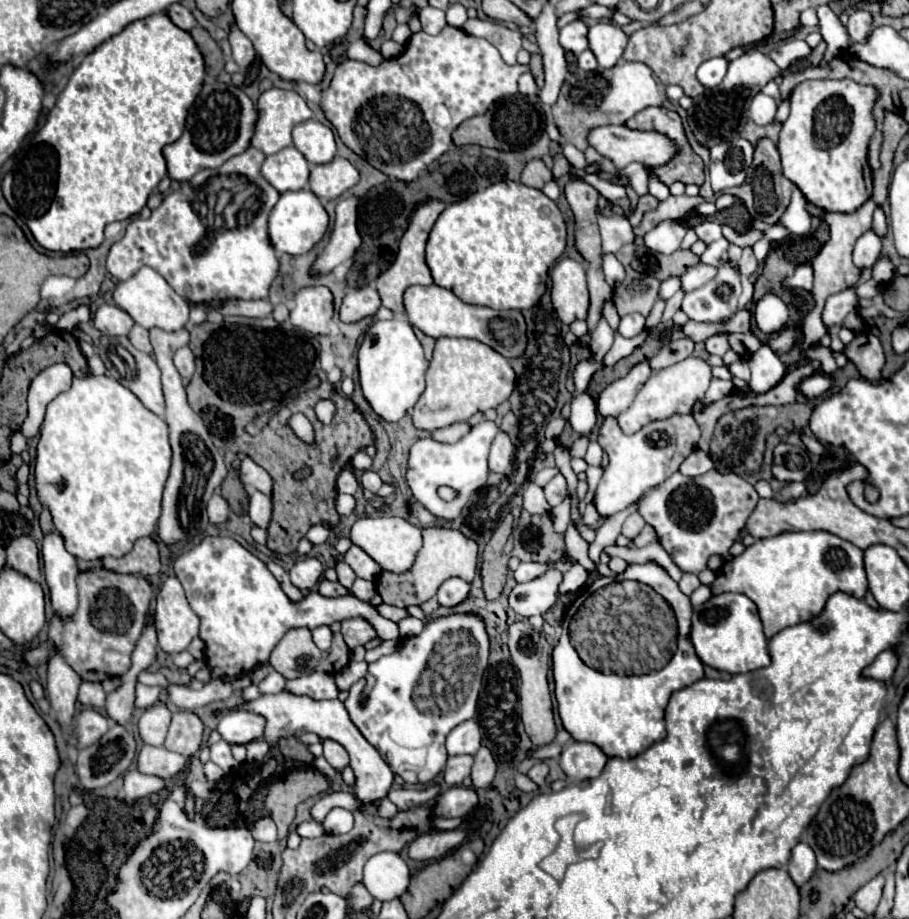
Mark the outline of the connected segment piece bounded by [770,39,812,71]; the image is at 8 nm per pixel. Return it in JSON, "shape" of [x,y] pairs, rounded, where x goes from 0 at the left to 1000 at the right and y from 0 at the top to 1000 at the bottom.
{"shape":[[[867,42],[867,45],[858,47],[858,49],[847,58],[847,62],[849,62],[849,66],[851,66],[860,77],[865,77],[873,66],[889,62],[891,55],[893,55],[893,53],[889,51],[887,45]]]}

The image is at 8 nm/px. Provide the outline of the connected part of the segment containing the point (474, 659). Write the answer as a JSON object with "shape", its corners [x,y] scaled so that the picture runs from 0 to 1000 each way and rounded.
{"shape":[[[519,667],[473,674],[462,691],[440,697],[440,706],[436,711],[422,713],[405,724],[405,732],[414,739],[414,743],[400,765],[398,752],[403,748],[403,739],[396,739],[385,748],[385,756],[378,767],[385,776],[387,787],[396,793],[403,806],[418,817],[429,837],[438,841],[447,852],[473,852],[488,837],[493,826],[493,819],[488,815],[491,800],[508,785],[524,778],[530,732],[537,721],[537,702],[539,700],[532,678]]]}

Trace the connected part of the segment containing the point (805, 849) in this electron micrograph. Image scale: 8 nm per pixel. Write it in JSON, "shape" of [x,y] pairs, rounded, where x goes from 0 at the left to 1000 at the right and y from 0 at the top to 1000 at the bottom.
{"shape":[[[878,917],[873,924],[871,924],[871,933],[865,941],[865,948],[869,950],[871,959],[880,965],[884,963],[893,950],[898,948],[898,933],[895,933],[895,926],[887,919],[887,917]]]}

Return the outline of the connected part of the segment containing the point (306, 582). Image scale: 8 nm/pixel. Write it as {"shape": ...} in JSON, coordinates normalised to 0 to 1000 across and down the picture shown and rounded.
{"shape":[[[334,606],[330,608],[321,619],[319,619],[319,632],[323,639],[330,643],[341,643],[350,634],[354,626],[354,615],[345,606]]]}

